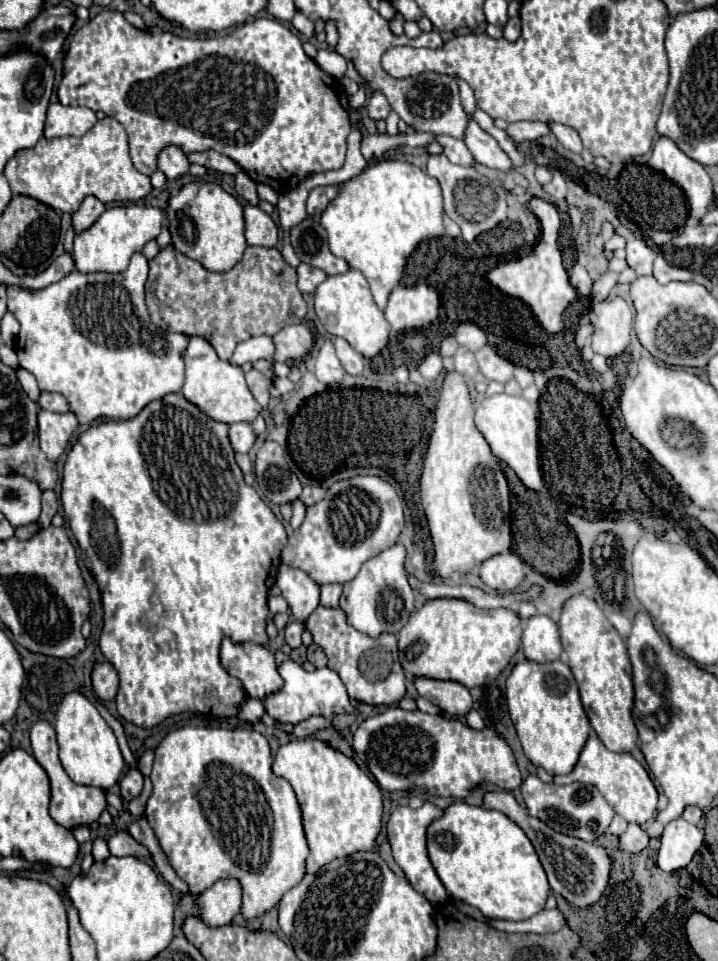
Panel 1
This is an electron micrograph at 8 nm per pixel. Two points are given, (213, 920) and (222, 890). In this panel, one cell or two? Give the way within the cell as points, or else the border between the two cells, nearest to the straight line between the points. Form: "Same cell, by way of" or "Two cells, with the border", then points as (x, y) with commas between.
Same cell, by way of (213, 905)

